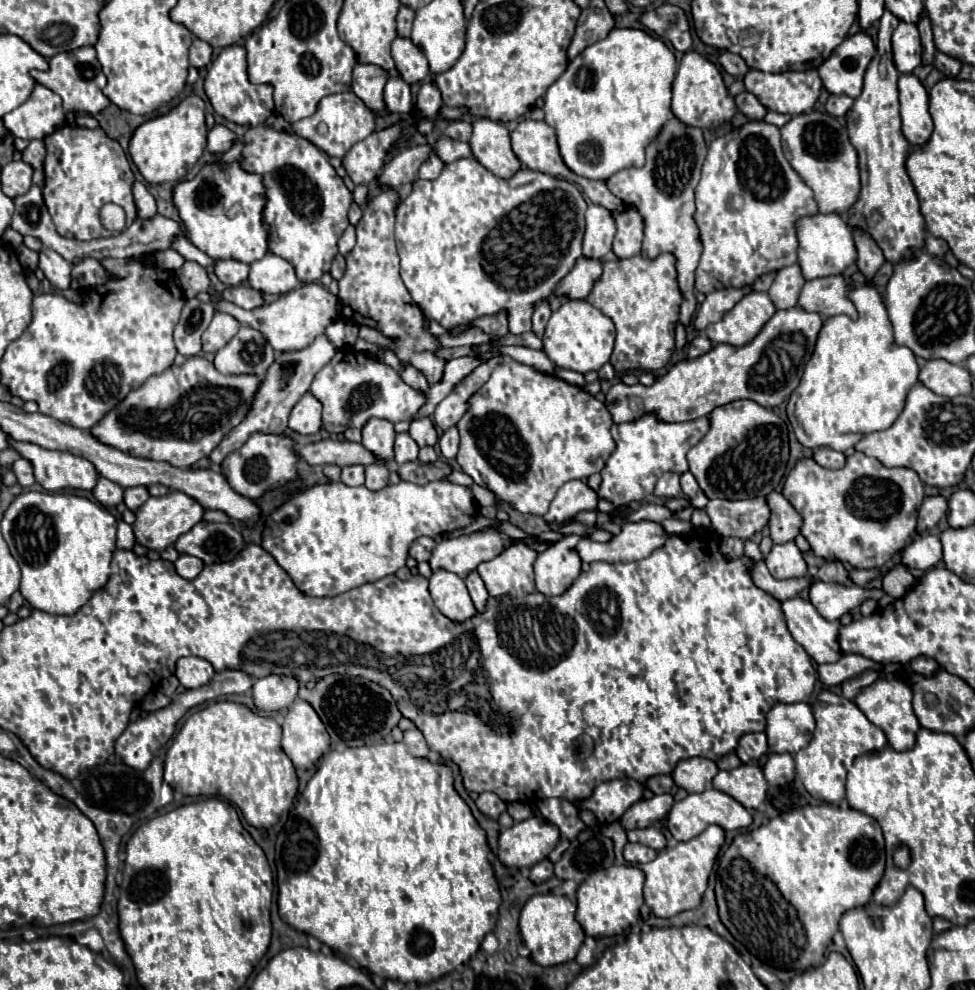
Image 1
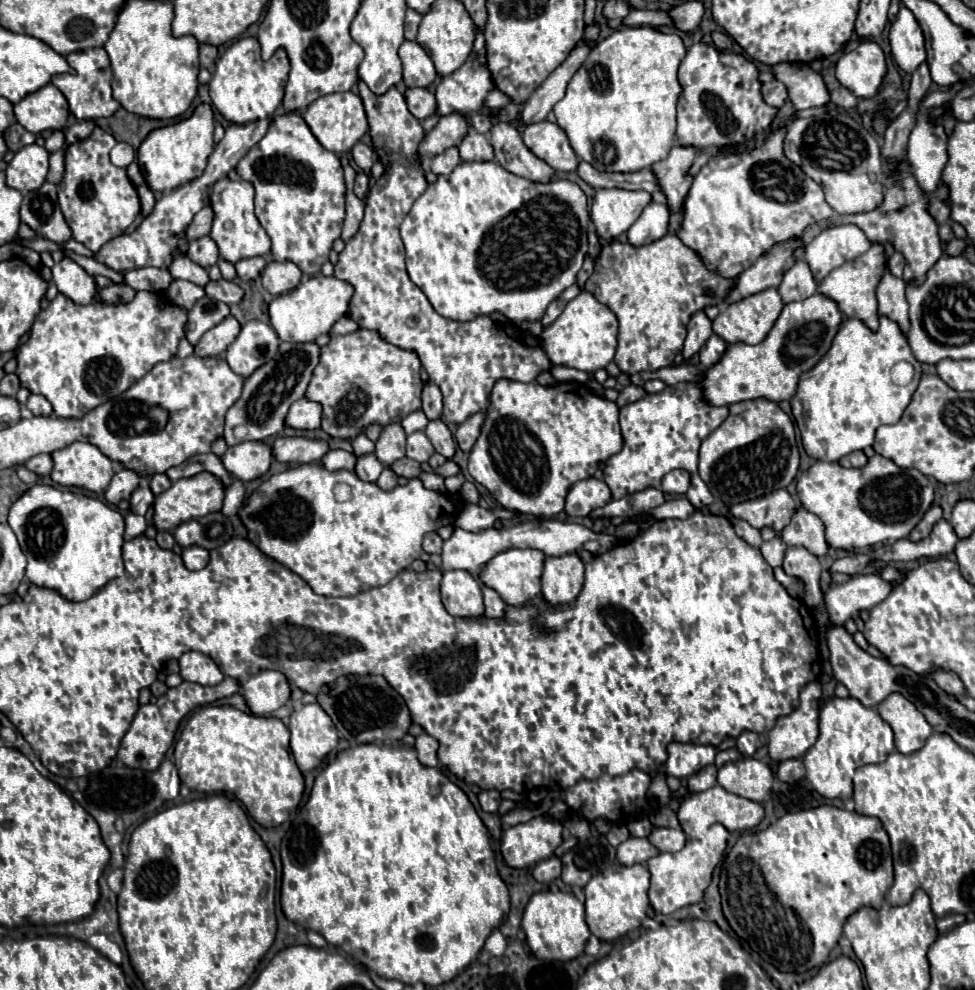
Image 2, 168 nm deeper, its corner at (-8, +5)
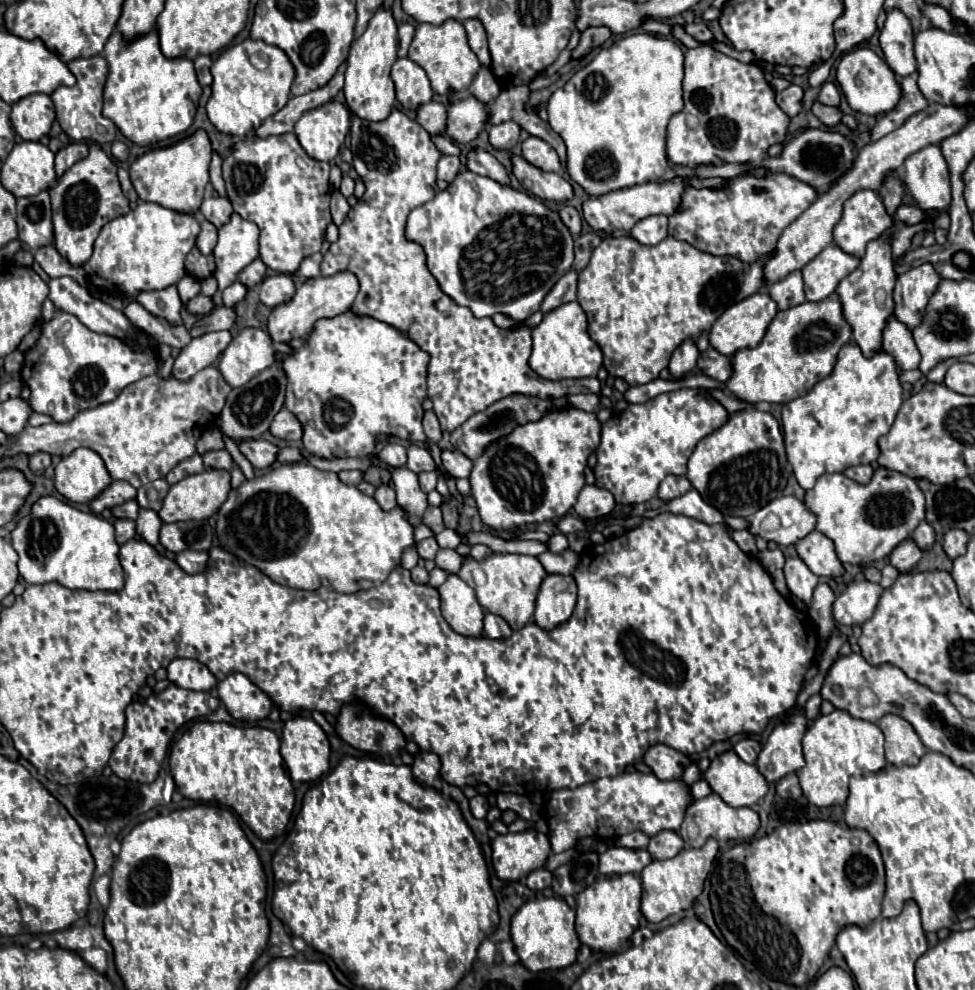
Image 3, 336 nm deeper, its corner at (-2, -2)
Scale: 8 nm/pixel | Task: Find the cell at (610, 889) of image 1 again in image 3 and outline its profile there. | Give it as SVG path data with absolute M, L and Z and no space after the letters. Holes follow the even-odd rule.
M602 875L594 885L586 887L576 897L576 933L592 951L616 953L620 945L632 937L640 921L640 895L642 883L636 875Z

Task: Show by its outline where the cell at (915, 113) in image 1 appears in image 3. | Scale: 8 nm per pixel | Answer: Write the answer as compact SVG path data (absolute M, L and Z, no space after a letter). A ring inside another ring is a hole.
M928 145L904 161L902 179L920 209L948 209L950 175L938 145Z

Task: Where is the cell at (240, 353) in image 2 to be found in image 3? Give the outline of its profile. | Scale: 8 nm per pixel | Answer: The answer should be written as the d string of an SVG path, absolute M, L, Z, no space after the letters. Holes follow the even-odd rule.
M242 329L220 355L220 371L232 387L246 385L276 359L274 343L262 329Z

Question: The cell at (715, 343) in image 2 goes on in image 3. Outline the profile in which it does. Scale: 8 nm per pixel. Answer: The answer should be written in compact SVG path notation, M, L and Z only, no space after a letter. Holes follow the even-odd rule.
M708 347L704 353L700 353L698 357L698 365L696 365L704 375L716 379L716 381L726 381L732 373L732 365L730 365L730 357L718 353L716 349Z

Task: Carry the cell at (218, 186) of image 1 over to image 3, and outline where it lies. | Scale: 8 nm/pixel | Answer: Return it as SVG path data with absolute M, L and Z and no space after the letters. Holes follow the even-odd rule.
M238 213L218 229L218 243L214 247L218 287L224 289L238 279L238 273L258 259L258 225L242 219Z

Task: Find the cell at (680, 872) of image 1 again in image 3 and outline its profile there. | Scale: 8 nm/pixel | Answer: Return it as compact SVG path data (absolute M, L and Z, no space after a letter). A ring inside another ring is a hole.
M708 839L704 847L692 849L686 847L676 857L666 861L652 861L642 869L642 913L650 923L660 923L668 915L690 909L696 897L702 893L704 881L712 869L714 857L718 855L718 841Z

